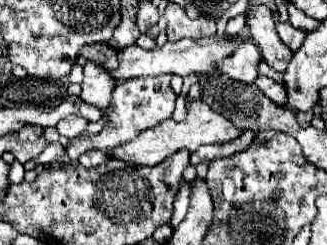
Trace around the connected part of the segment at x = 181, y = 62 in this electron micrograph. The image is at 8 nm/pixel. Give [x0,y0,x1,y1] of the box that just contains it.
[110,37,234,81]

